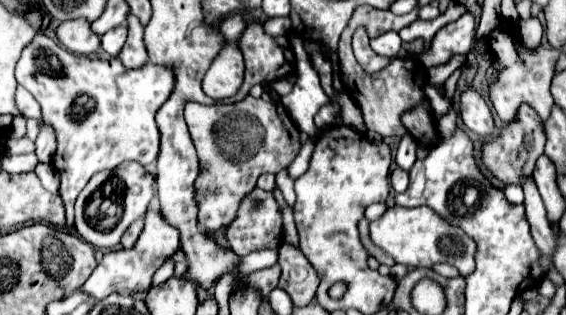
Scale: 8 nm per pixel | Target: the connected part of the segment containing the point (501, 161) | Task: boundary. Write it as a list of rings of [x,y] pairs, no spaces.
[[[522,103],[516,113],[516,121],[506,123],[500,137],[486,141],[482,145],[480,161],[504,187],[506,185],[522,187],[522,177],[532,177],[536,161],[544,153],[544,143],[546,143],[546,135],[544,135],[544,123],[542,123],[540,115],[536,111],[532,111],[530,105]]]

